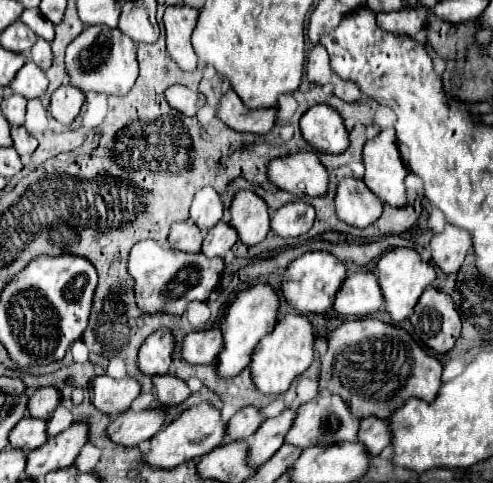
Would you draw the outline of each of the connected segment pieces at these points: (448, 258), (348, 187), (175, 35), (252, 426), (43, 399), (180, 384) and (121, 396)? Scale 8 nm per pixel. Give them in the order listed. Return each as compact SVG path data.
M445 225L445 231L431 239L433 263L445 273L455 273L461 267L471 245L473 241L467 231L453 225Z
M345 177L337 183L335 207L341 221L353 227L369 227L381 217L381 201L365 189L365 183L355 177Z
M189 5L167 7L163 15L167 31L167 51L183 71L195 71L197 67L197 53L191 45L191 35L197 25L197 17L199 11Z
M249 405L245 409L239 409L233 419L229 421L227 425L227 431L229 431L229 439L231 441L239 441L239 439L249 439L257 429L259 425L263 423L263 411Z
M41 387L29 397L29 415L49 419L55 407L61 403L61 393L55 387Z
M161 375L161 377L153 377L153 383L157 387L157 397L163 405L179 405L189 397L189 387L183 379L175 377L175 375Z
M101 375L93 377L91 381L91 401L99 411L107 415L119 415L127 411L139 393L141 385L133 377L113 379L109 375Z

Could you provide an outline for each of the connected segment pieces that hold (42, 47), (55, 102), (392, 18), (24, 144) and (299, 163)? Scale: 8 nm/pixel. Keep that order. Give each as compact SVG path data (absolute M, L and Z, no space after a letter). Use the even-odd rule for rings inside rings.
M37 39L37 43L31 49L31 59L43 69L47 71L53 63L53 51L51 51L51 43L45 39Z
M67 83L67 85L61 85L53 93L53 97L51 97L51 113L59 123L69 125L79 115L83 103L85 103L85 93L81 93L81 89L77 89L75 85Z
M427 7L419 9L401 9L401 11L389 11L389 13L377 13L377 23L381 29L389 33L421 33L425 31L425 17L429 17L431 11Z
M13 127L11 129L11 137L13 137L13 147L21 155L21 159L23 161L29 161L29 157L37 149L39 141L33 135L29 135L29 131L25 127Z
M313 151L271 159L267 175L271 183L295 197L327 193L327 171Z

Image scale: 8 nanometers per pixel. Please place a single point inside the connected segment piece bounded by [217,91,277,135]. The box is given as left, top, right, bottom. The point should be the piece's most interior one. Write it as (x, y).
(232, 110)

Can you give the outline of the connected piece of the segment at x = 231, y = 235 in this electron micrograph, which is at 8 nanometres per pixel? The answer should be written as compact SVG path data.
M219 221L217 225L213 225L213 229L207 231L201 251L207 257L225 257L225 253L235 245L235 241L237 241L237 231L229 223Z

